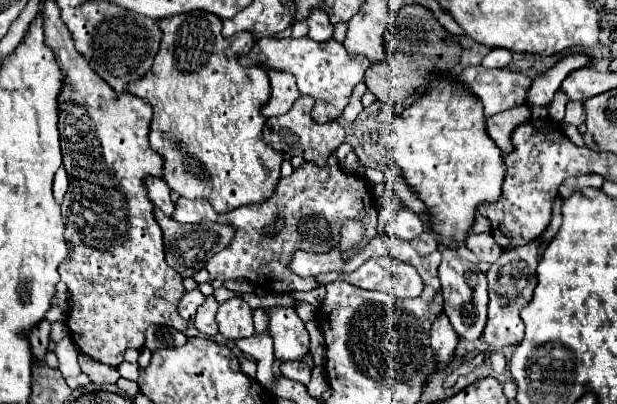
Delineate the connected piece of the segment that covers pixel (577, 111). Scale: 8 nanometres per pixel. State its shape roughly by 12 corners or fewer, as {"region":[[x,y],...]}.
{"region":[[568,102],[564,122],[580,126],[584,122],[582,102]]}

